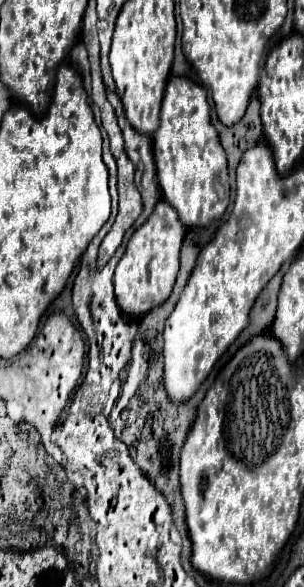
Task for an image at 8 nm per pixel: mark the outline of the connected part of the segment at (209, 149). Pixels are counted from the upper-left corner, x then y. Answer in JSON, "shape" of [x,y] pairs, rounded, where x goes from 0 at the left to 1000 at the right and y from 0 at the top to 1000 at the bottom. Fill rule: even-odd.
{"shape":[[[566,131],[546,145],[526,193],[526,216],[507,227],[507,274],[520,288],[520,312],[533,332],[579,356],[605,387],[684,387],[697,376],[737,366],[757,342],[743,261],[717,240],[711,220],[691,210],[691,179],[678,172],[678,152],[638,145],[612,131]]]}

